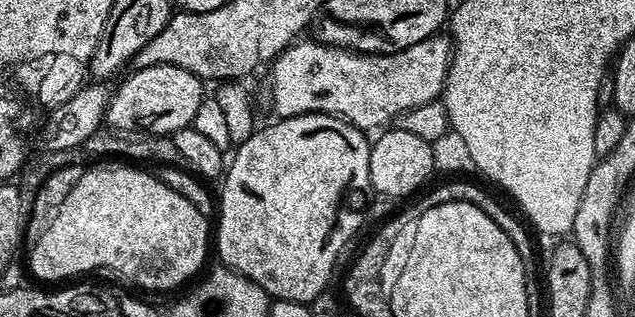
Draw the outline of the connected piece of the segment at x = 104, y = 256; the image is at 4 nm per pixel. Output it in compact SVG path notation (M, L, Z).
M109 161L106 163L109 163L106 165L106 167L90 166L88 169L85 169L85 170L90 169L90 171L83 172L82 175L79 176L78 179L74 181L73 188L71 188L70 191L67 192L66 195L62 197L61 204L58 205L57 212L55 212L53 215L53 220L51 220L50 223L46 225L45 232L43 232L42 235L39 236L38 239L34 241L33 248L31 248L29 251L29 271L30 271L30 273L33 274L35 278L42 279L42 281L45 282L42 284L57 285L57 284L60 284L62 281L72 280L72 279L69 279L72 277L72 275L85 275L88 273L88 271L101 271L101 270L114 271L115 274L122 275L123 278L130 279L131 282L138 283L139 286L146 287L146 289L149 291L169 291L172 289L172 287L177 287L180 285L180 283L187 282L188 279L191 278L192 275L195 274L196 271L199 270L200 267L204 265L205 254L207 254L208 251L210 254L210 251L211 251L211 223L210 223L210 220L203 213L199 213L199 209L195 209L195 205L191 205L191 201L187 201L187 197L179 197L179 193L175 193L175 189L167 189L167 185L163 185L163 181L161 180L161 178L159 178L156 174L154 174L154 172L152 175L152 173L149 171L140 171L140 169L137 168L140 166L130 165L128 162L125 162L125 161Z

